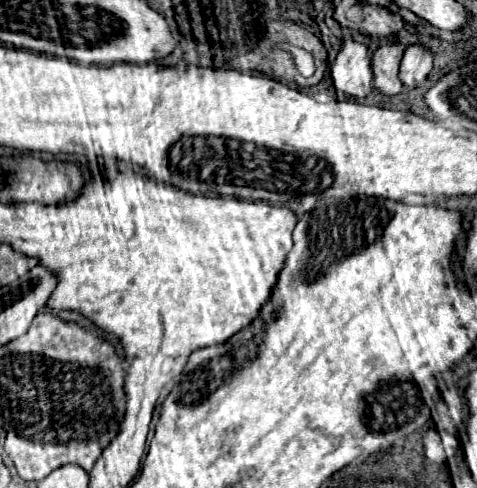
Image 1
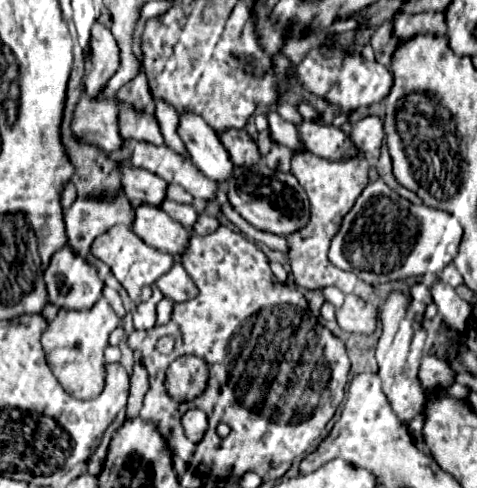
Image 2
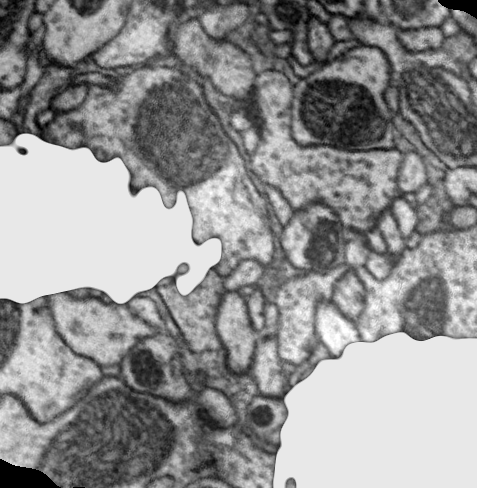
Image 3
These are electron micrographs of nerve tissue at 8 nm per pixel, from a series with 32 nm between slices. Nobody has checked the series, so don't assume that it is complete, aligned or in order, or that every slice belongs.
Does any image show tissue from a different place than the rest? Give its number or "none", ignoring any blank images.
1

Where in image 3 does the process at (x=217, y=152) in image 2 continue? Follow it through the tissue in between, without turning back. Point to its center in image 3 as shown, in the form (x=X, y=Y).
(x=337, y=334)

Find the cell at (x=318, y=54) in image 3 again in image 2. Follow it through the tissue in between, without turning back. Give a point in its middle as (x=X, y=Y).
(x=452, y=311)

